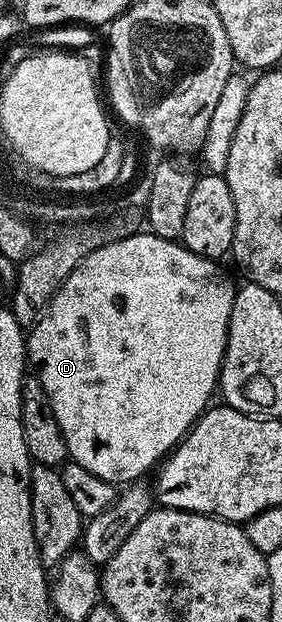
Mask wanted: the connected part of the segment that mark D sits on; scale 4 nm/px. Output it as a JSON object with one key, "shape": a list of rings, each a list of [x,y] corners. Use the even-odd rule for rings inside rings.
{"shape":[[[136,232],[127,238],[116,238],[113,242],[98,246],[93,253],[85,255],[77,268],[73,268],[43,315],[35,321],[26,335],[27,356],[33,367],[34,377],[39,378],[45,392],[49,392],[49,404],[53,404],[53,416],[57,416],[57,424],[61,424],[70,461],[81,464],[81,468],[89,468],[93,476],[101,476],[101,480],[106,482],[131,484],[142,479],[146,470],[154,471],[187,437],[187,431],[199,421],[204,410],[208,409],[212,401],[211,393],[216,393],[219,370],[223,367],[223,353],[227,347],[229,316],[233,312],[237,286],[236,283],[231,283],[230,276],[218,265],[218,261],[195,255],[178,241],[159,238],[150,232]]]}

